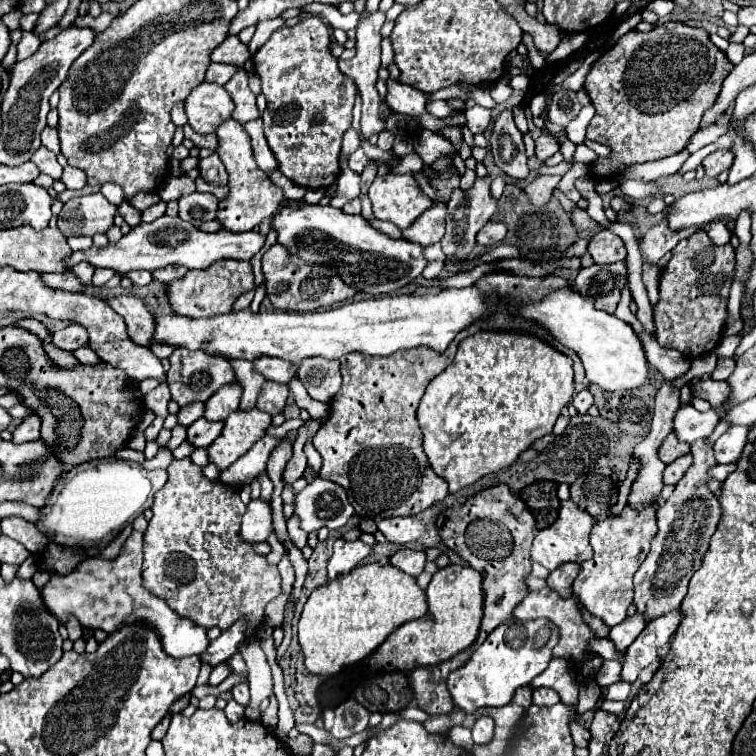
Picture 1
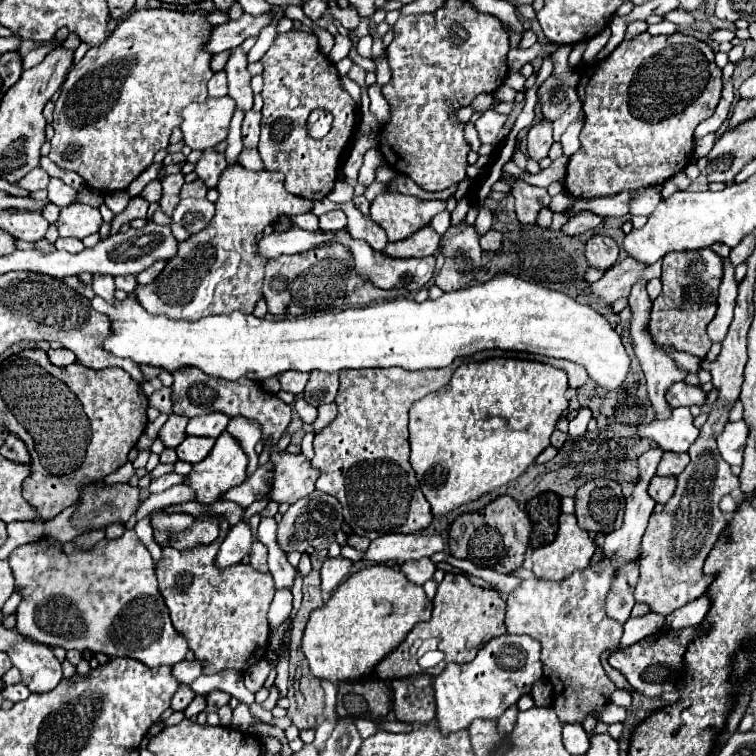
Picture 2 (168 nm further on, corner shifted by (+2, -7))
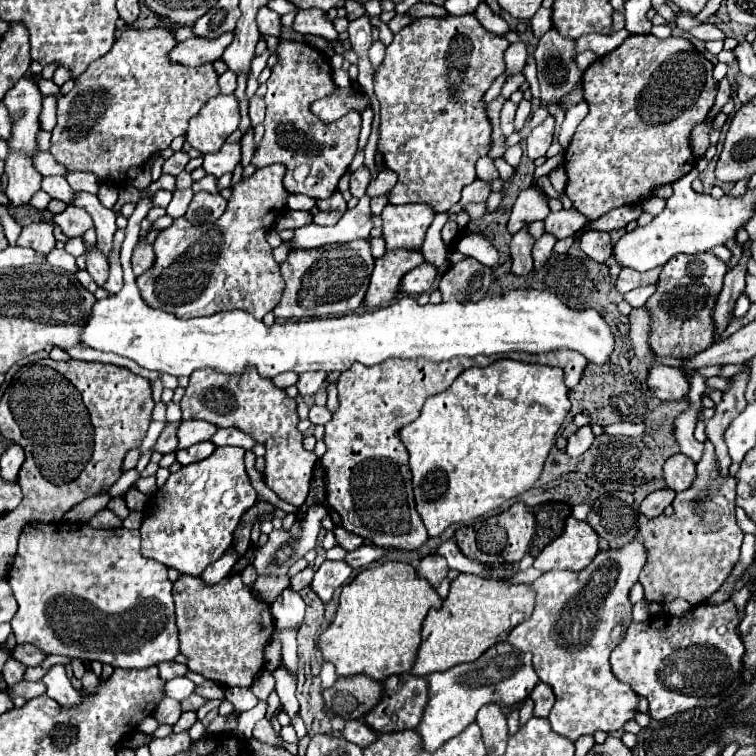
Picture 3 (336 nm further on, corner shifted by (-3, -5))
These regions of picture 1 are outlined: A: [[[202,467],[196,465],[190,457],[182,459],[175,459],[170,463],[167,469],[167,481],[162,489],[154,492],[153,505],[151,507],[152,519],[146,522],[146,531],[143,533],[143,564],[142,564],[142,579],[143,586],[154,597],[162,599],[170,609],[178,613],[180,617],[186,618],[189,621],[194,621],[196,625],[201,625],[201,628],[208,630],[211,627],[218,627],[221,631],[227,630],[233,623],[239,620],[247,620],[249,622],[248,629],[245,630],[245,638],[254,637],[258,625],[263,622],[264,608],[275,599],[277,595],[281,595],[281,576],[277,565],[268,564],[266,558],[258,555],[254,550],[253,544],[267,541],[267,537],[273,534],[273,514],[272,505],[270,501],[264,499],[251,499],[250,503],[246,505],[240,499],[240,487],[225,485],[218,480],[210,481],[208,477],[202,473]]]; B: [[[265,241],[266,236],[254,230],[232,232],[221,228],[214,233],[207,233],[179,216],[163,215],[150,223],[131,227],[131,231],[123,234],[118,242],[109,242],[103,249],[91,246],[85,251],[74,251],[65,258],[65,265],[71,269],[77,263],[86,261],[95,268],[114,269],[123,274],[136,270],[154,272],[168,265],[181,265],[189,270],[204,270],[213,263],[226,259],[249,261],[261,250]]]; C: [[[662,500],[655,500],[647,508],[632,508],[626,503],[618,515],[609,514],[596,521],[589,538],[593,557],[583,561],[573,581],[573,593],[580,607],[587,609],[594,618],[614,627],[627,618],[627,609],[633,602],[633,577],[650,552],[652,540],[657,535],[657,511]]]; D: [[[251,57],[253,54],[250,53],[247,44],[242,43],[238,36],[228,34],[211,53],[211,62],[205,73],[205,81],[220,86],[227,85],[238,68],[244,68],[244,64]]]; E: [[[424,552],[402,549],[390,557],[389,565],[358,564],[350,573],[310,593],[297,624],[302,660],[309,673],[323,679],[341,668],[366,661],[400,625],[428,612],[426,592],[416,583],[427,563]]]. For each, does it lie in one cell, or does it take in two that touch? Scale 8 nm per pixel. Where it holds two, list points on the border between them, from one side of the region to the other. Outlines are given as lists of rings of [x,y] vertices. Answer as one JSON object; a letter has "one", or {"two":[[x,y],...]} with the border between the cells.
{"A":{"two":[[247,505],[240,518],[239,536],[252,544]]},"B":"one","C":"one","D":{"two":[[211,62],[228,62],[237,69]]},"E":{"two":[[389,565],[392,564],[415,578]]}}

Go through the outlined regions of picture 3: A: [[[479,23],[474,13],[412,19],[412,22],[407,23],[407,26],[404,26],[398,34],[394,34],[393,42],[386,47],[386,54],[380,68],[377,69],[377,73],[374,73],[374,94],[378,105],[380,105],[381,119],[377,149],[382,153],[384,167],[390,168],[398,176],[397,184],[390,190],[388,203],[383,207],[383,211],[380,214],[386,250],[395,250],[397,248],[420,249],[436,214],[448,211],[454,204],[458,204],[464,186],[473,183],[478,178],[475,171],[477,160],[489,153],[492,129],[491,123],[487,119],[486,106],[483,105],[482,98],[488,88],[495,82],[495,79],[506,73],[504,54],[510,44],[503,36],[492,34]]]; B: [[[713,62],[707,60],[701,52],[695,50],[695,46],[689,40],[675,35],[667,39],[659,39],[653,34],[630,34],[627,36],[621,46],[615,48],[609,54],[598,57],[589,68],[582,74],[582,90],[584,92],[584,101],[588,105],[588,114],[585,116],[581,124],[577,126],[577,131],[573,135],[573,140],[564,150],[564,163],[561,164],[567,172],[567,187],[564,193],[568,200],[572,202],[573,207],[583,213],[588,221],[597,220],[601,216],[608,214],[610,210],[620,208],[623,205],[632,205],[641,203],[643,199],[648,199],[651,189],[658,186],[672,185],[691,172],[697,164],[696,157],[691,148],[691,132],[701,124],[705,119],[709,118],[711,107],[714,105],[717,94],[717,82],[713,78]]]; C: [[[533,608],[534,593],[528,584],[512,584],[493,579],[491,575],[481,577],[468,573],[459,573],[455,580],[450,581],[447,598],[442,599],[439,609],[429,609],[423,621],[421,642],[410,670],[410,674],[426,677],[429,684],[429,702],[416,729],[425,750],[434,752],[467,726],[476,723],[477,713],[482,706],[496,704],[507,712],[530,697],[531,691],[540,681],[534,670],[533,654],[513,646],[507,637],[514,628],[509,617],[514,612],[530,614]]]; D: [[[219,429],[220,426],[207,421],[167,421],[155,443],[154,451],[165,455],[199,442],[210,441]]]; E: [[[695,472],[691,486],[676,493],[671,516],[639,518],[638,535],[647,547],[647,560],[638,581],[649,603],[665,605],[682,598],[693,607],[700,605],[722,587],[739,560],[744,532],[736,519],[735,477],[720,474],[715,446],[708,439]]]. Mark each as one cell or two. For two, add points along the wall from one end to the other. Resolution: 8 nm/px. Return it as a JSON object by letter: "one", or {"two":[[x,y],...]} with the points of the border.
{"A":{"two":[[388,203],[397,204],[422,201],[429,203],[437,212]]},"B":"one","C":{"two":[[506,641],[491,645],[473,661],[457,663],[425,676]]},"D":{"two":[[181,420],[176,429],[178,448]]},"E":"one"}

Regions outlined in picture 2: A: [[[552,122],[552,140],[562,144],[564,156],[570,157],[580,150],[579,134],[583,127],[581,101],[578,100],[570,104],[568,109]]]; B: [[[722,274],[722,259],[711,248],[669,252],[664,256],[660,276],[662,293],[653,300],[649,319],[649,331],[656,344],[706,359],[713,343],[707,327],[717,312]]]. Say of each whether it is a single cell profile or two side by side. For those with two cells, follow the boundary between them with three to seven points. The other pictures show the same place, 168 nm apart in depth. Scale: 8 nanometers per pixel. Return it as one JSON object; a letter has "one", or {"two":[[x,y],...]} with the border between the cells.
{"A":{"two":[[581,117],[578,116],[564,130],[559,138],[560,141]]},"B":"one"}

